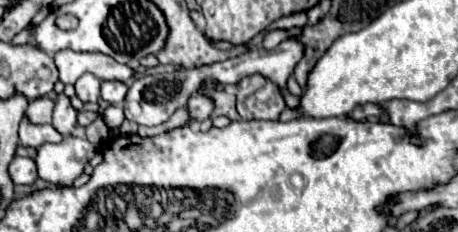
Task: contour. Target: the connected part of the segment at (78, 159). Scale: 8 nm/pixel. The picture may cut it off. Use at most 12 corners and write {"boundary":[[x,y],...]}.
{"boundary":[[66,136],[38,148],[38,176],[74,186],[98,146]]}

